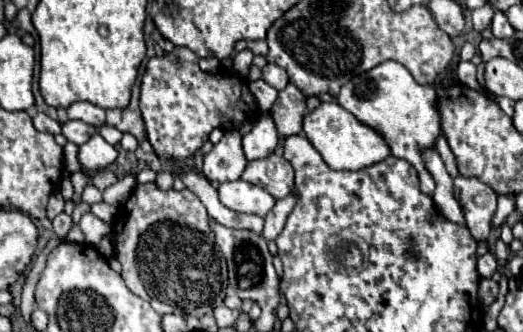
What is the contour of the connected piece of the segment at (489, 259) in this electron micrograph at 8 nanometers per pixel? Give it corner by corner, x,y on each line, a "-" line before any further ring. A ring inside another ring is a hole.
486,252
484,256
478,258
478,272
482,278
490,278
496,272
498,264
496,264
496,256
492,252

